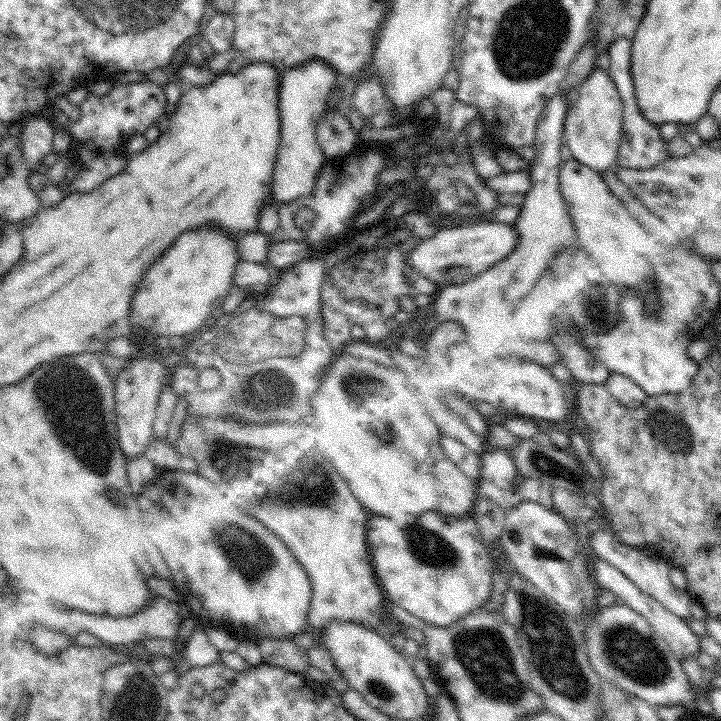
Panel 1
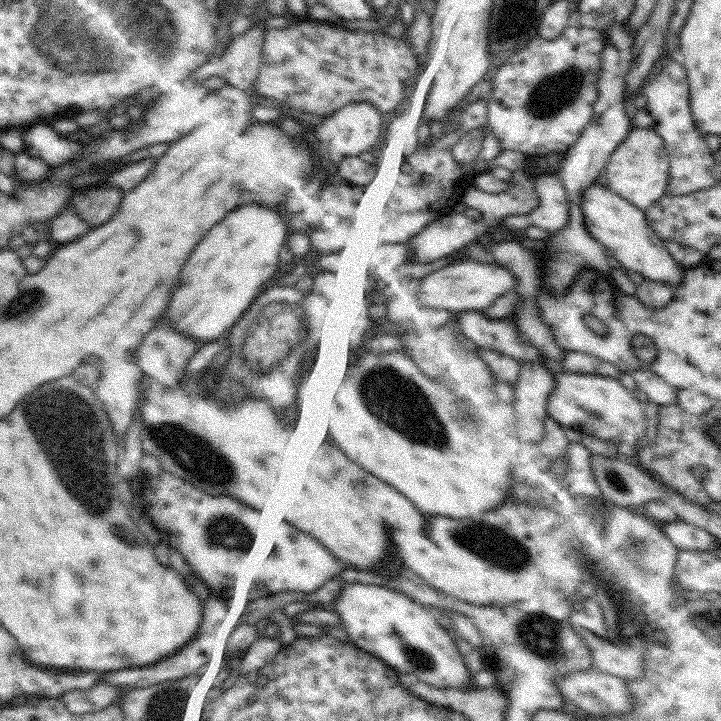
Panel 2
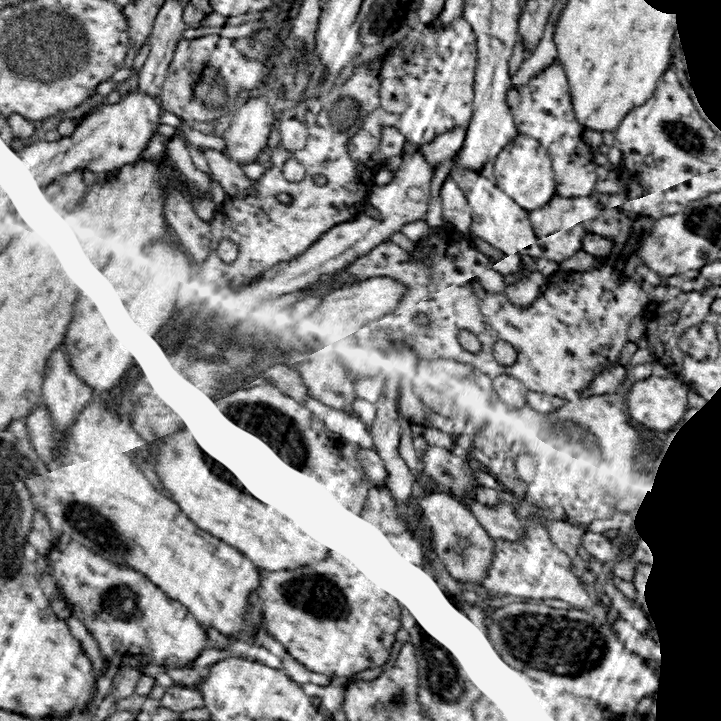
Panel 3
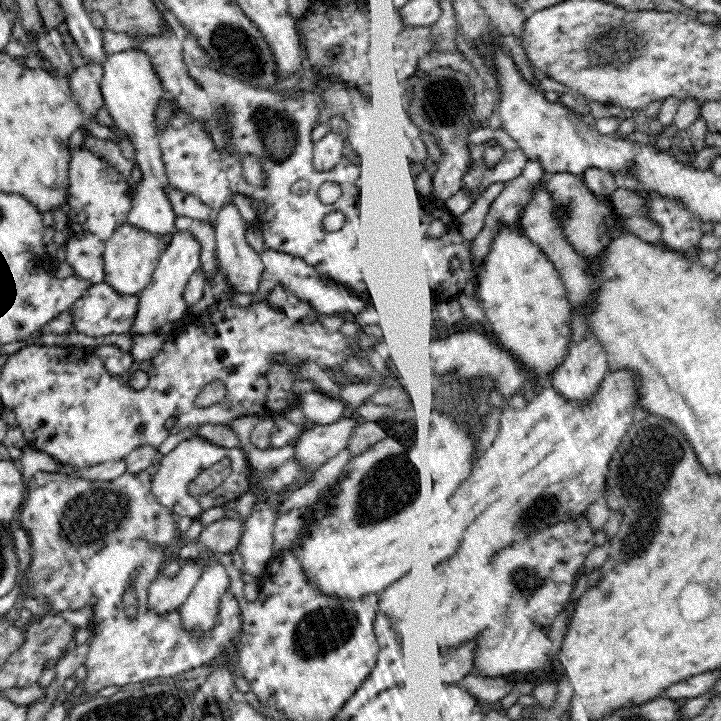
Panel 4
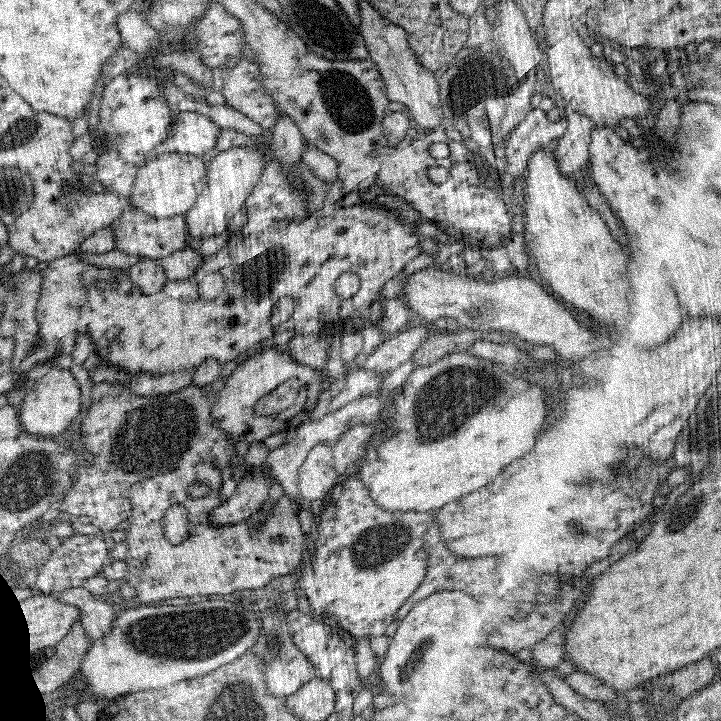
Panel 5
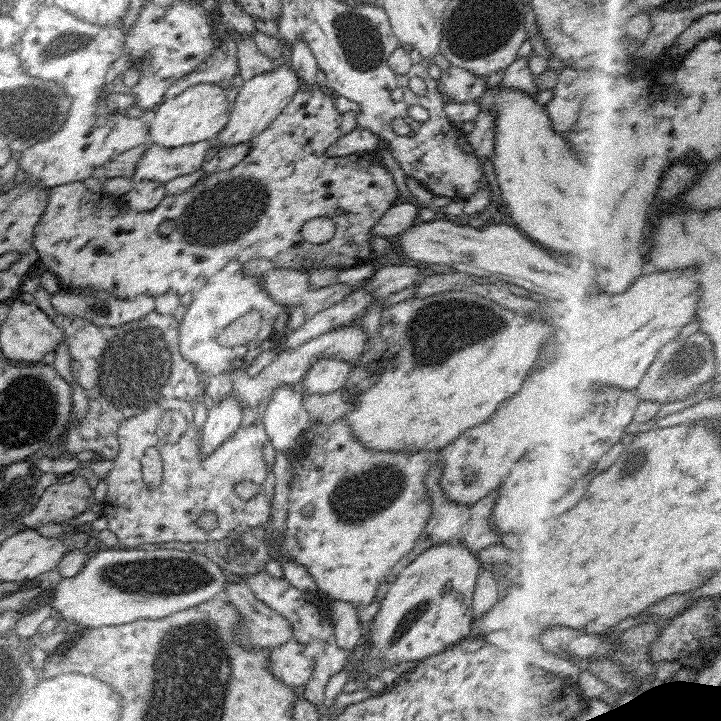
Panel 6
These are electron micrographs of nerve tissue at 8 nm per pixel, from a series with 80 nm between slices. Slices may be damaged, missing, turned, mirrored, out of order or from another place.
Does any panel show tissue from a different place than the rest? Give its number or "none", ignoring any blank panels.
none

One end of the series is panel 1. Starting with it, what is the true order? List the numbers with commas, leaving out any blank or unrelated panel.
1, 2, 3, 4, 5, 6

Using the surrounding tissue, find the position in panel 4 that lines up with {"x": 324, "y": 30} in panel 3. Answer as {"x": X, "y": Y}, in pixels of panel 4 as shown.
{"x": 295, "y": 57}

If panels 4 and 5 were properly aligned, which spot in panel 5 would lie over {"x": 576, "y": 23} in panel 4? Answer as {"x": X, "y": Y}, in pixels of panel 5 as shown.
{"x": 585, "y": 4}

